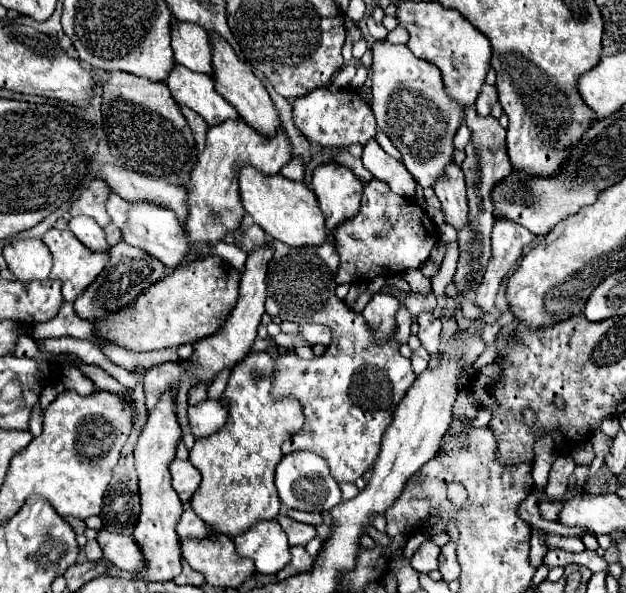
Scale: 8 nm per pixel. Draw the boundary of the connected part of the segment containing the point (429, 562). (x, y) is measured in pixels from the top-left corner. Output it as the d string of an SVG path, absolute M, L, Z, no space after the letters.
M430 540L428 542L422 542L422 546L414 552L410 564L418 572L436 570L438 568L438 554L440 554L440 548L434 542L430 542Z

